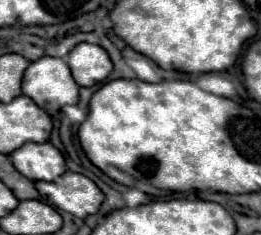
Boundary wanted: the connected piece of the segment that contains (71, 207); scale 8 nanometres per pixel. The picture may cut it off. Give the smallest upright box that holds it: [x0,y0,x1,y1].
[35,172,105,218]

